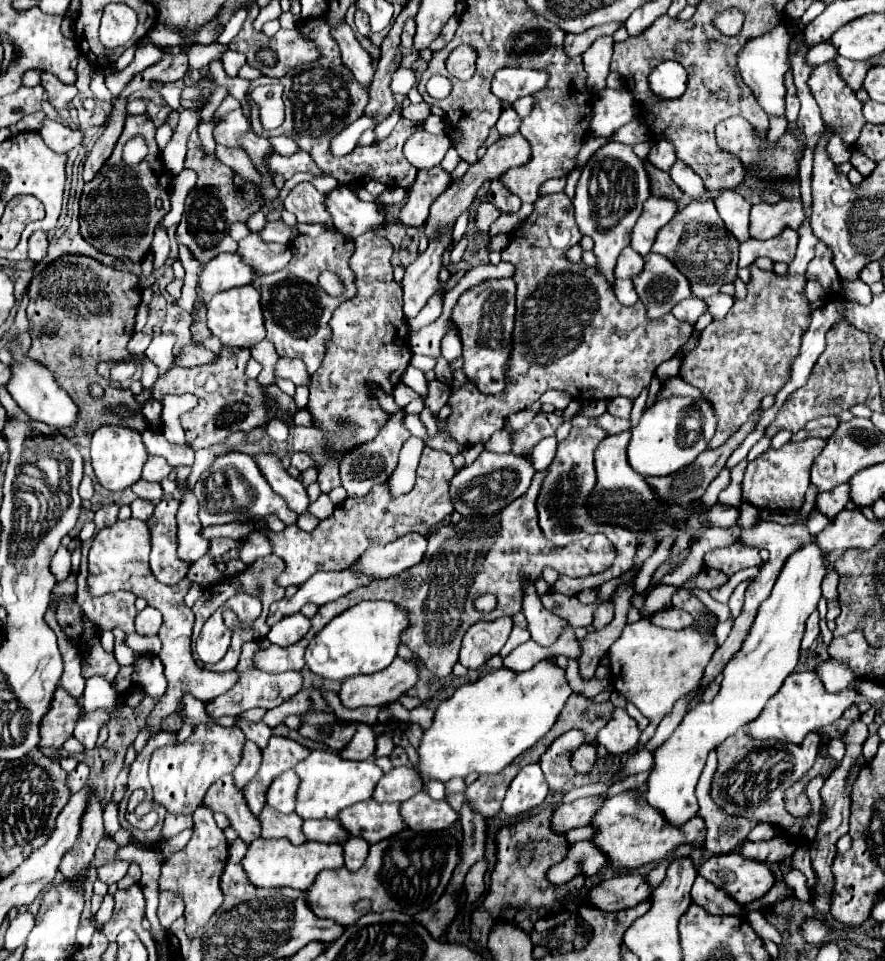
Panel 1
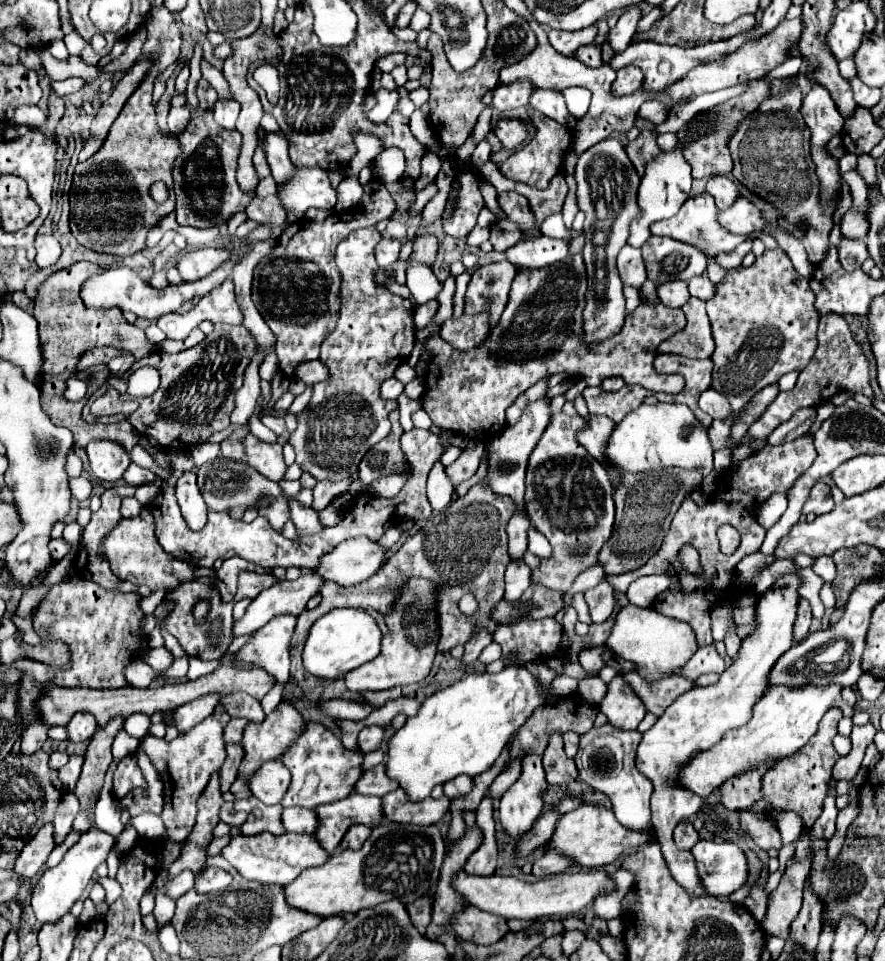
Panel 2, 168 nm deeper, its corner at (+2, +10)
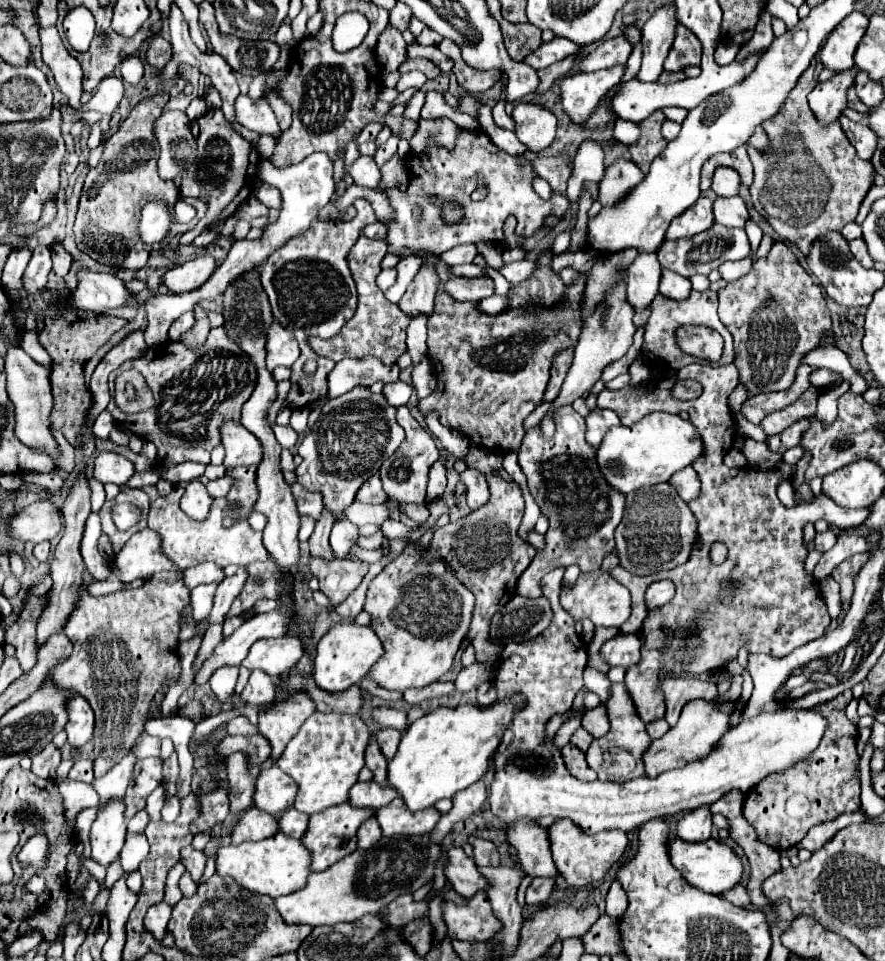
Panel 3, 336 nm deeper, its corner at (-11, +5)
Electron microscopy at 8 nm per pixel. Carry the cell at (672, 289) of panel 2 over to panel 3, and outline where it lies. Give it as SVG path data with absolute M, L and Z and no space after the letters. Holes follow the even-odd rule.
M662 271L662 281L660 281L660 293L668 299L682 301L690 295L692 283L682 277L682 275L672 275L672 271Z

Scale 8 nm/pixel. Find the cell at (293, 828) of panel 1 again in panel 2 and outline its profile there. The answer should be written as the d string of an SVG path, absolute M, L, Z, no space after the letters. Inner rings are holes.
M245 798L235 802L235 810L247 812L247 820L241 826L241 834L261 834L261 832L271 832L271 834L283 834L285 828L281 824L281 804L275 806L265 806L257 798Z

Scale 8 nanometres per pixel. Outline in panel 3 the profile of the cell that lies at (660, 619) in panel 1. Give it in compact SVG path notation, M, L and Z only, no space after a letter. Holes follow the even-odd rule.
M692 290L689 297L682 301L656 295L650 311L652 313L646 323L642 346L646 357L652 363L656 361L660 367L682 367L676 379L700 381L704 387L702 395L692 401L678 401L670 395L672 379L654 379L634 389L604 389L598 395L598 407L616 411L622 425L626 427L654 411L686 411L702 435L708 455L706 459L694 463L694 469L702 479L702 495L694 499L694 503L688 503L690 511L698 519L700 543L692 549L684 565L662 573L662 579L674 581L676 595L660 609L652 609L644 623L644 627L658 627L658 635L662 635L666 627L668 631L664 637L648 639L648 643L642 645L640 663L626 671L628 695L644 723L652 723L664 717L664 699L658 687L664 681L666 671L702 673L708 669L722 669L728 659L738 655L740 645L746 645L750 653L786 657L794 649L822 637L830 625L830 615L820 595L818 583L802 567L808 555L807 547L802 545L802 529L806 523L816 523L818 519L826 519L832 530L850 529L862 523L862 519L868 515L868 509L840 509L824 493L820 493L812 503L784 507L775 490L782 481L790 481L790 477L796 475L796 466L782 460L775 466L776 469L765 472L754 468L728 469L722 463L722 439L734 437L734 421L728 409L728 397L738 385L738 371L734 365L726 365L734 361L734 345L732 335L716 313L717 292L706 290L698 293ZM684 323L706 325L722 335L722 359L704 365L704 359L682 353L676 343L675 331L676 327ZM692 363L703 365L690 365ZM720 365L724 367L712 367ZM714 541L720 541L728 547L728 559L722 565L710 563L708 551Z

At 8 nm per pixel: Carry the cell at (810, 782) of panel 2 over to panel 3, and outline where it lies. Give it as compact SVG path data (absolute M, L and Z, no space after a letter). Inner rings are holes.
M844 691L830 703L820 705L820 711L830 719L830 727L818 751L814 751L806 763L798 763L798 767L790 767L790 771L782 771L782 775L770 775L770 779L758 783L758 787L746 795L742 807L746 819L756 827L760 839L776 851L798 845L810 827L860 809L860 779L856 775L860 759L856 755L858 729L846 719L848 693L850 691Z

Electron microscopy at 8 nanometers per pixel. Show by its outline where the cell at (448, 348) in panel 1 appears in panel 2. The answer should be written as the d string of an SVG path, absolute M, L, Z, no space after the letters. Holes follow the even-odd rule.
M463 272L463 274L459 274L457 278L455 278L455 282L457 282L457 292L455 292L455 314L457 316L461 316L461 312L463 312L463 296L465 296L465 290L467 290L467 284L469 284L469 272Z

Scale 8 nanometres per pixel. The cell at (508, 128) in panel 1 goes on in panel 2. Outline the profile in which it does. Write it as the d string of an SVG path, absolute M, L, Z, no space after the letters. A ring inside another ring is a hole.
M525 80L511 82L511 84L499 84L493 92L493 106L501 112L509 112L513 108L527 106L531 92L533 92L531 82L525 82Z

